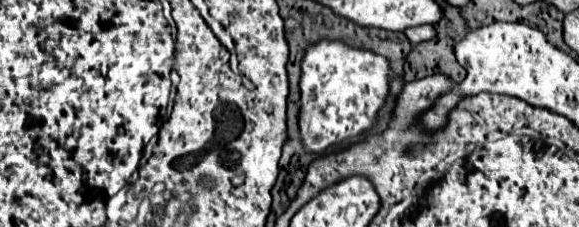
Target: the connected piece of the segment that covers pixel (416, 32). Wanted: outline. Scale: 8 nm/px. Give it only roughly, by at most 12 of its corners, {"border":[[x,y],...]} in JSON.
{"border":[[415,26],[405,36],[417,45],[417,40],[437,38],[435,26]]}

